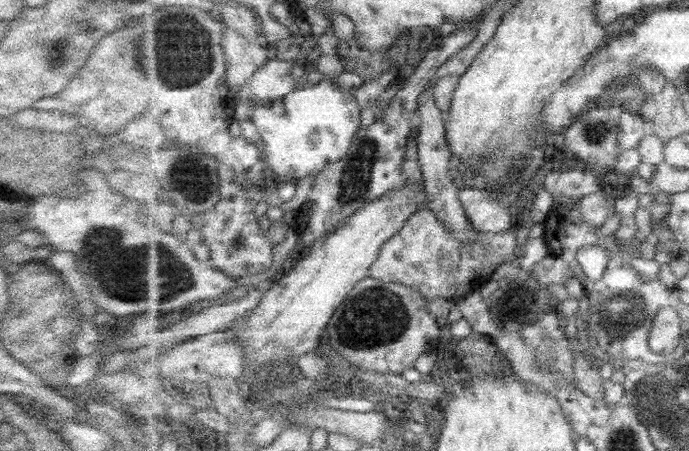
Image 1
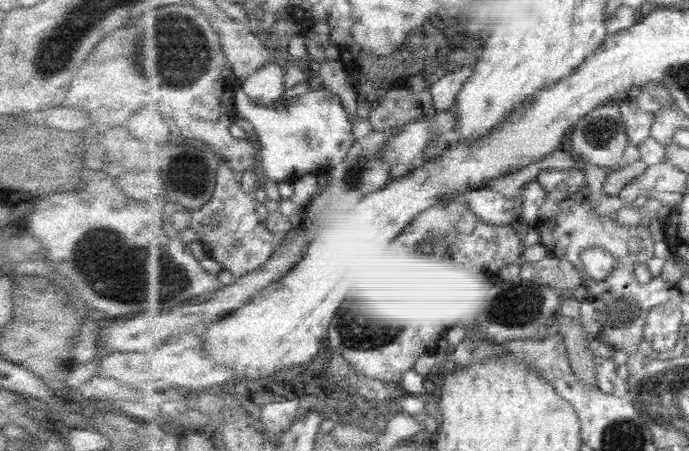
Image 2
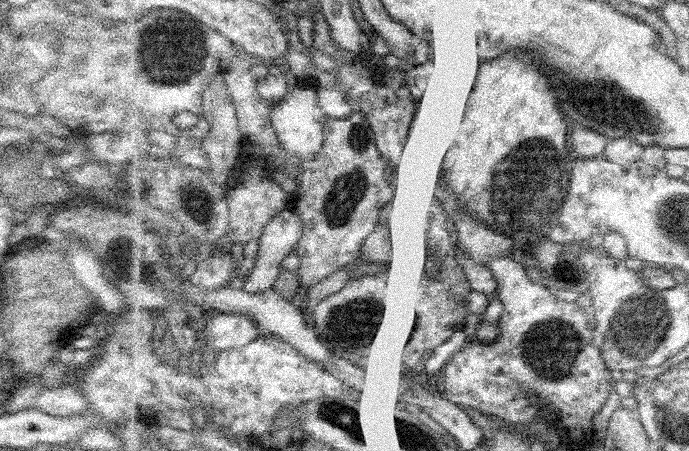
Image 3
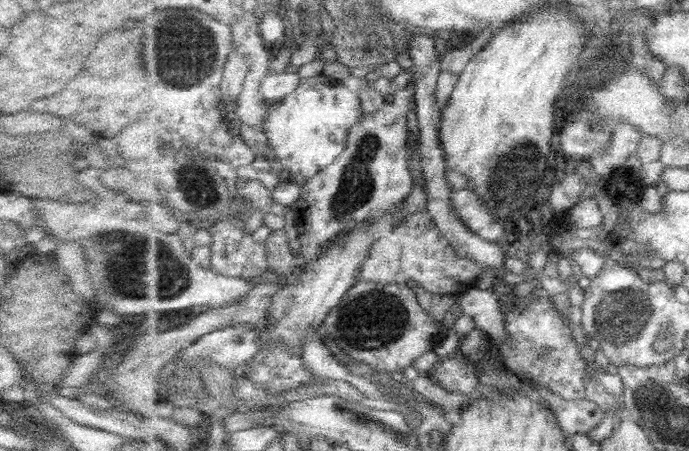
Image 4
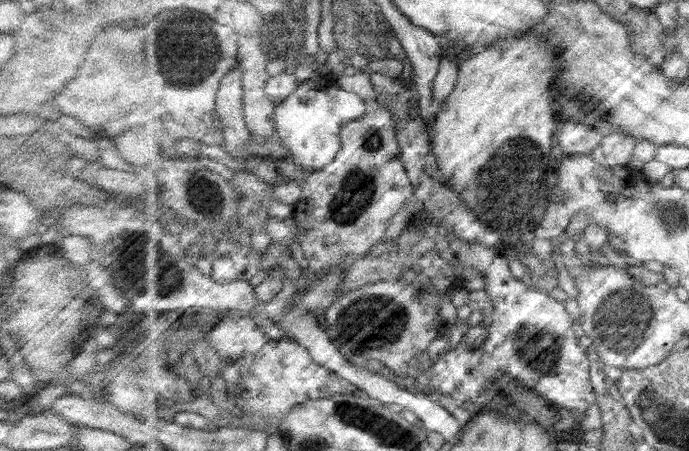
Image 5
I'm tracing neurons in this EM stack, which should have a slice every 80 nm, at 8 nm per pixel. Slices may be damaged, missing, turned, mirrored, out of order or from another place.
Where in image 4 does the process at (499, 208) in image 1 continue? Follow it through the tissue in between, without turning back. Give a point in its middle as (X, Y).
(476, 216)

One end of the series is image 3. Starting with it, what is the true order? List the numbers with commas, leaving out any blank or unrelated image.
3, 5, 4, 1, 2

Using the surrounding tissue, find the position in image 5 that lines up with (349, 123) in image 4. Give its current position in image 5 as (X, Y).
(349, 123)

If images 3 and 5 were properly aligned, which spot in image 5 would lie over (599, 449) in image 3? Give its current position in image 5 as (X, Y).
(591, 448)

